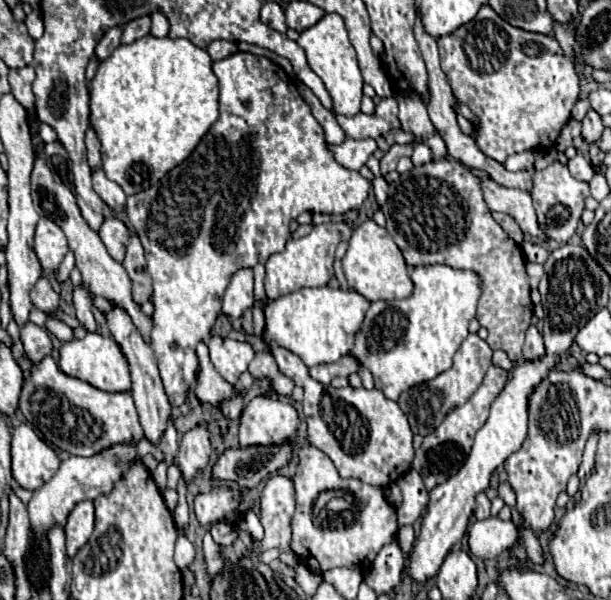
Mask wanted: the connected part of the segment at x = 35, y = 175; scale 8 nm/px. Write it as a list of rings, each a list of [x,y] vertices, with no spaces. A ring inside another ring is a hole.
[[[40,141],[38,143],[38,149],[36,149],[36,157],[34,157],[34,169],[32,169],[32,175],[30,175],[30,189],[32,189],[32,199],[34,199],[34,207],[40,215],[52,219],[68,237],[68,245],[76,257],[76,267],[80,269],[84,281],[90,285],[92,293],[96,295],[102,295],[106,299],[110,299],[112,303],[120,305],[126,309],[126,313],[132,317],[134,325],[138,327],[138,331],[142,333],[142,337],[146,341],[150,341],[150,329],[152,329],[152,321],[150,317],[146,317],[142,311],[140,311],[140,305],[136,305],[132,301],[132,283],[130,283],[130,277],[126,275],[122,263],[114,261],[104,243],[100,241],[100,237],[86,225],[86,221],[82,219],[80,215],[80,209],[76,205],[76,197],[74,193],[62,185],[62,183],[56,183],[54,177],[52,177],[52,171],[48,169],[48,163],[44,159],[44,143]]]

